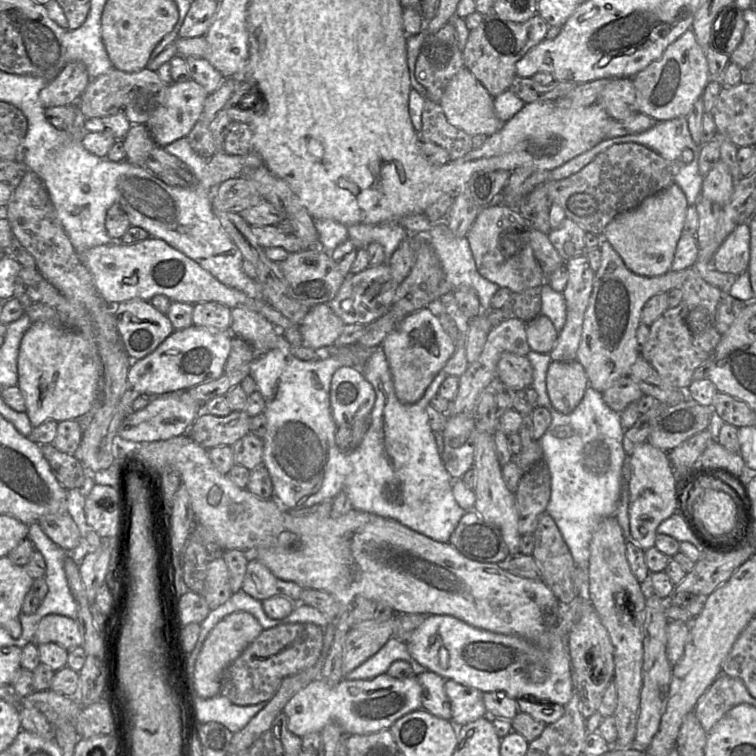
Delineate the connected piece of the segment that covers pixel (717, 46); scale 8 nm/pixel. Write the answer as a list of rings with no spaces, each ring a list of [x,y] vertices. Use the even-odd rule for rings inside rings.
[[[735,5],[725,7],[713,23],[711,48],[730,56],[742,40],[745,25],[743,10]]]

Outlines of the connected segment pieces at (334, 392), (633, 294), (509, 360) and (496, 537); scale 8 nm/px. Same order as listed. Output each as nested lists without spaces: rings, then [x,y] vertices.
[[[357,367],[338,368],[331,379],[330,405],[337,426],[368,420],[375,403],[375,391]]]
[[[606,239],[601,240],[599,249],[601,264],[594,275],[593,289],[584,316],[576,358],[586,372],[589,386],[602,393],[615,381],[628,377],[632,365],[641,356],[636,332],[642,323],[644,305],[652,296],[682,287],[685,281],[693,275],[700,275],[706,282],[722,291],[729,292],[729,287],[738,276],[722,273],[716,269],[698,270],[695,265],[681,271],[670,270],[660,276],[641,276],[626,267],[621,256]]]
[[[505,352],[497,365],[497,380],[515,391],[531,387],[533,368],[526,356]]]
[[[474,510],[466,511],[461,517],[449,543],[465,557],[481,563],[503,563],[511,557],[499,529],[485,522]]]

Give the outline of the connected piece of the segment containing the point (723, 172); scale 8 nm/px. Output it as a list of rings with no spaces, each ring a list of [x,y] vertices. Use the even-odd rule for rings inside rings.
[[[721,160],[703,178],[701,197],[725,206],[734,193],[734,181],[728,167]]]

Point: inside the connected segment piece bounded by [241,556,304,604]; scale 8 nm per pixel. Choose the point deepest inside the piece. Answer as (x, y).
(259, 582)

